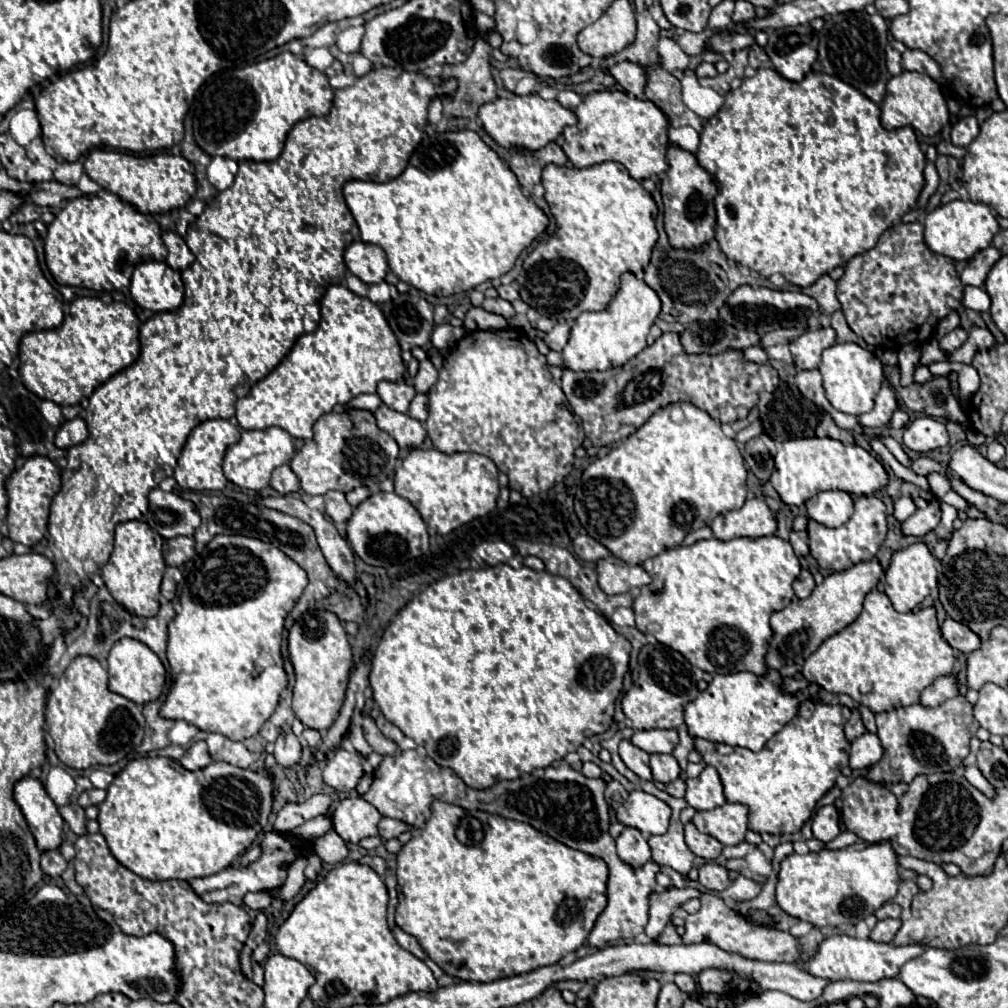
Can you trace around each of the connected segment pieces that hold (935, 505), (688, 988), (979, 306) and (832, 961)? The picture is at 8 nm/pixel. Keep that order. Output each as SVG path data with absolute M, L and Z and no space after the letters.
M934 497L929 500L927 508L917 510L909 520L903 522L903 532L911 536L923 536L939 524L939 500Z
M675 974L673 976L673 982L679 986L679 990L681 992L685 992L685 994L693 994L695 990L697 990L697 984L695 984L695 980L689 976L689 974Z
M965 286L965 290L963 290L963 306L971 308L971 310L977 310L977 312L985 312L991 306L989 294L979 286Z
M829 936L825 938L817 952L803 962L805 970L813 976L825 978L825 980L865 980L865 982L877 982L881 978L895 978L899 968L915 958L921 956L925 946L893 946L893 944L883 944L883 942L873 942L873 940L859 940L851 936Z

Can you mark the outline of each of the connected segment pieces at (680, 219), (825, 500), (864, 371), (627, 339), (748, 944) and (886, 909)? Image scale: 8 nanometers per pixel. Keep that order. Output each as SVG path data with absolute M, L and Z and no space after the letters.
M669 144L667 146L669 170L661 180L661 196L665 206L665 232L675 248L697 248L715 236L715 206L713 198L717 194L717 184L711 174L699 166L695 154Z
M827 490L815 494L811 500L807 500L807 516L817 520L823 526L837 528L843 526L853 512L853 500L847 492L839 490Z
M855 342L833 344L831 348L823 350L823 360L821 360L819 372L823 374L823 388L825 388L827 400L833 404L833 408L839 412L845 412L845 414L853 414L853 416L871 412L873 398L877 396L877 392L885 380L881 360L873 352L861 348Z
M631 272L621 276L621 288L617 290L611 304L601 312L581 312L571 326L571 336L563 348L565 366L571 370L607 370L613 366L623 366L627 360L637 356L647 344L647 334L655 318L659 316L661 300L653 288L643 280L635 278Z
M703 892L699 896L701 900L701 910L697 914L689 914L685 918L685 934L683 942L685 944L697 944L697 942L711 942L727 952L737 952L745 958L751 960L785 960L785 962L795 962L801 956L801 948L789 932L775 930L769 926L759 926L753 924L747 916L741 916L733 912L721 898L715 894Z
M887 902L887 904L883 904L883 906L875 912L875 916L877 916L879 920L883 920L883 918L899 918L899 914L901 914L901 906L895 904L895 902Z

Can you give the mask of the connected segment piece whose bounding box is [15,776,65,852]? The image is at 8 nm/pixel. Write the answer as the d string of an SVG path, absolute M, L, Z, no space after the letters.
M25 776L15 784L15 802L21 806L29 830L37 840L37 848L57 850L63 842L63 818L55 802L45 792L43 784L35 778Z

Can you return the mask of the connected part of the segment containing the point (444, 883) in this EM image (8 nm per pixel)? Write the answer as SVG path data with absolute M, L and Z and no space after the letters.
M439 800L431 802L431 818L427 820L421 834L413 836L399 850L395 874L397 874L397 900L399 900L397 910L395 910L397 926L403 932L415 936L417 942L421 944L423 952L443 972L447 972L453 978L469 980L469 982L493 982L493 980L499 980L499 978L525 974L525 972L531 972L531 970L541 968L541 966L557 964L565 954L575 952L579 946L583 946L587 942L587 936L593 930L597 916L607 906L607 876L609 876L609 872L607 872L607 864L601 858L595 858L591 854L573 850L573 848L553 840L551 836L541 834L539 830L535 830L533 826L529 826L525 822L507 820L503 816L493 816L493 814L481 812L481 810L479 812L469 812L465 808L445 804L445 802L439 802Z

